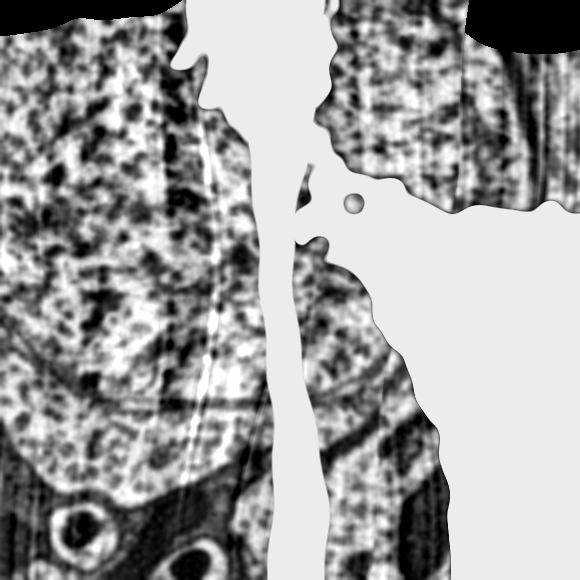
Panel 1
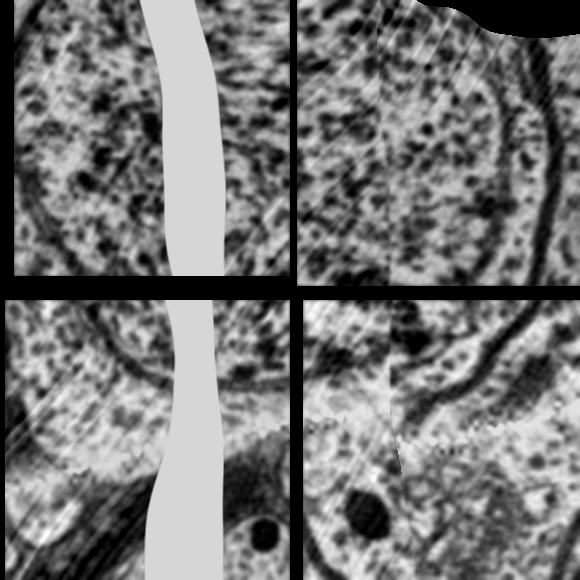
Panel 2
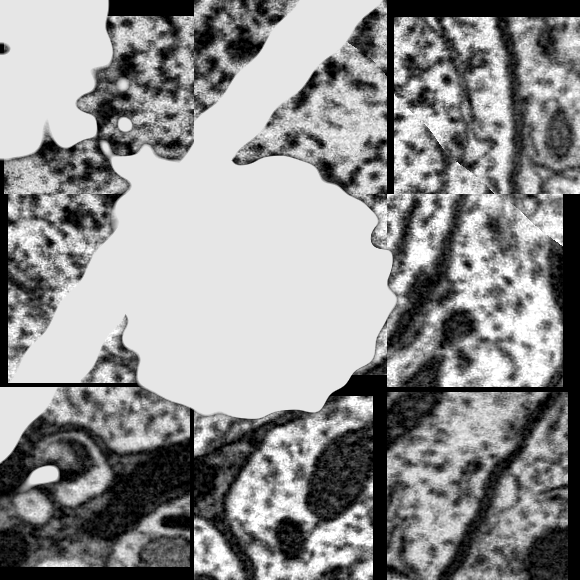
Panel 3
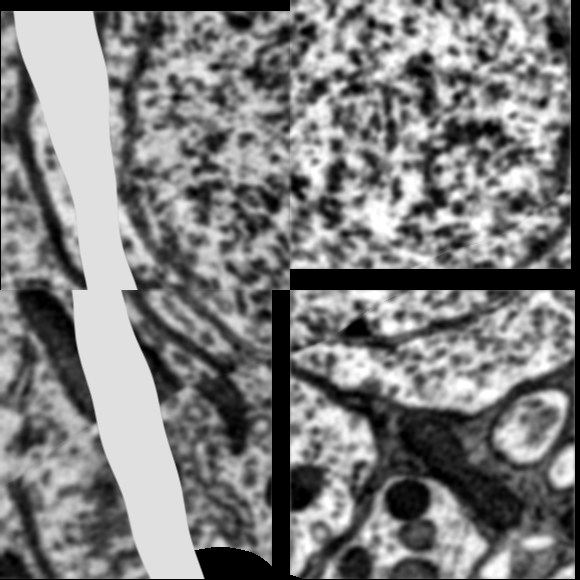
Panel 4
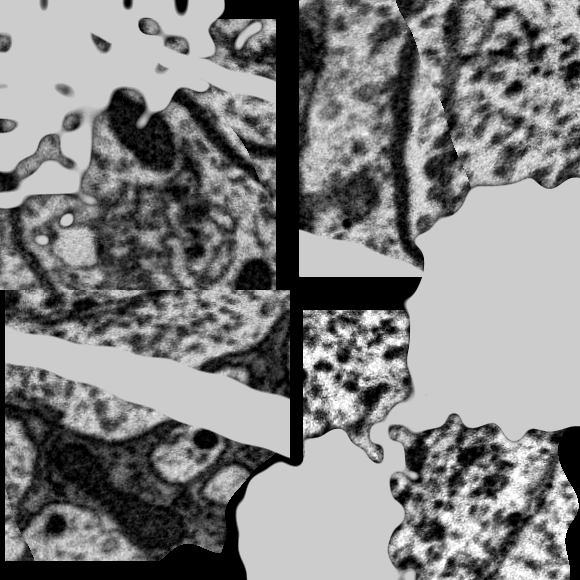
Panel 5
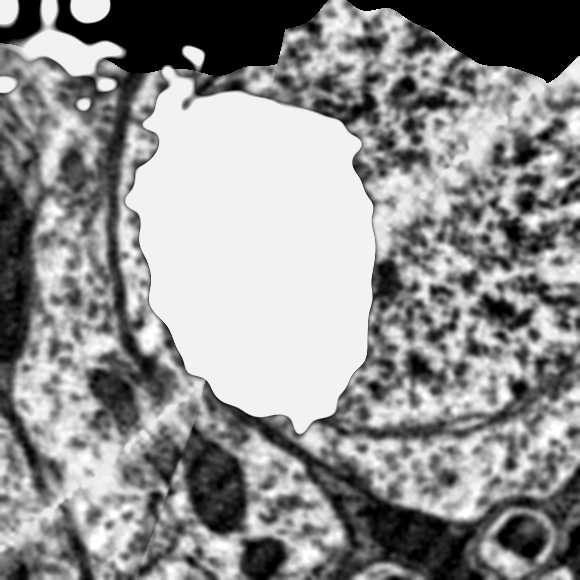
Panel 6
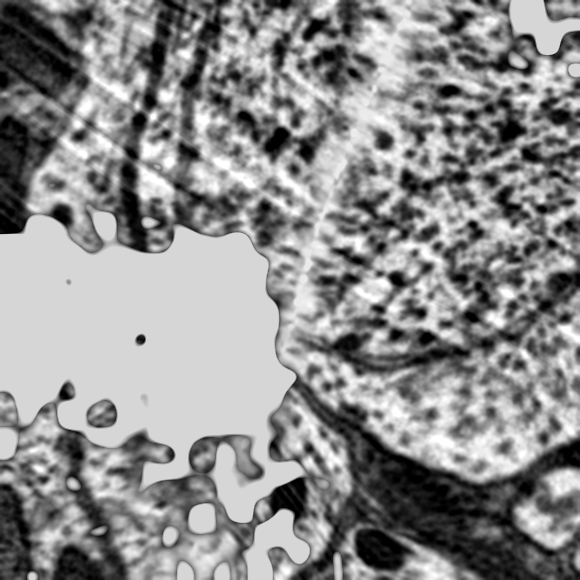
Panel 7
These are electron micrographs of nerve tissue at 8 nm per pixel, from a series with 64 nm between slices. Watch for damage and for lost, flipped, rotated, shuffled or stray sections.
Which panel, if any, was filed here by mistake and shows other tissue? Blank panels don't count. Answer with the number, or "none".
none

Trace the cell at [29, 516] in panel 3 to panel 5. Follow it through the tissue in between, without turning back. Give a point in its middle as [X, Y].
[231, 485]

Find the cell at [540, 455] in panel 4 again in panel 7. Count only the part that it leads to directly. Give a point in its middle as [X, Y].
[556, 512]

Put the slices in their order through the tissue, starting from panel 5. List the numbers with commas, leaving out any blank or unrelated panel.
5, 2, 7, 4, 1, 6, 3

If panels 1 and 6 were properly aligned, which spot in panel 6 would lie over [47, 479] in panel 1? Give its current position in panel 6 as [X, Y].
[558, 484]

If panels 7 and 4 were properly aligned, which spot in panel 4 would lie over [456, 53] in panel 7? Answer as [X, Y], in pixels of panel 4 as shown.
[373, 24]

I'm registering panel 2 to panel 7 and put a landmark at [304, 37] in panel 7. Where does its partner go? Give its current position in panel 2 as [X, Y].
[406, 73]

